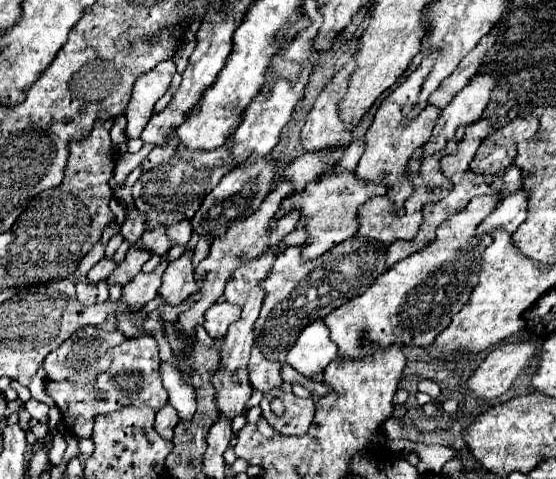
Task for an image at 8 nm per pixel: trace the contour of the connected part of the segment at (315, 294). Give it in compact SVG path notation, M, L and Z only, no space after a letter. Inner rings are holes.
M350 238L350 240L334 246L332 250L322 254L320 258L306 260L306 262L300 260L300 246L284 250L276 258L268 278L264 282L260 282L260 288L264 288L266 296L264 296L262 310L260 310L260 316L256 320L256 326L254 326L254 334L256 334L254 344L264 348L266 352L290 350L294 346L296 338L300 336L300 330L304 330L304 326L308 326L308 322L316 322L316 318L322 318L322 316L330 314L332 310L340 308L344 302L360 296L380 274L386 272L386 250L384 248L386 246L376 244L376 242Z

